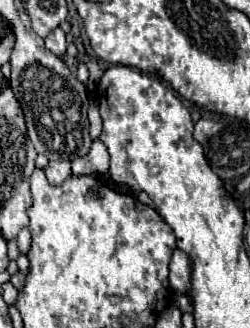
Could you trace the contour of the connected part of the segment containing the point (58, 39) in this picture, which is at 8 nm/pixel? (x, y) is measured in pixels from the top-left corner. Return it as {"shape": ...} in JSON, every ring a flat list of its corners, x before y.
{"shape":[[60,28,50,32,50,36,46,38,46,48,56,56,62,56,66,52,66,36,64,36,64,32]]}

